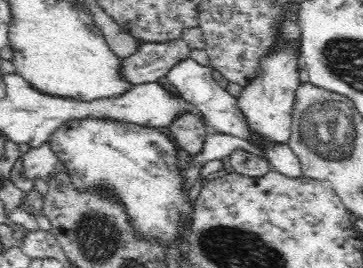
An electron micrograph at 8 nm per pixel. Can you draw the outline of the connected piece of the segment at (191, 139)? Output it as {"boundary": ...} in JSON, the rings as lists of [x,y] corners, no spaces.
{"boundary":[[[182,113],[169,127],[178,148],[192,155],[202,151],[207,126],[201,115],[196,117],[192,113]]]}

